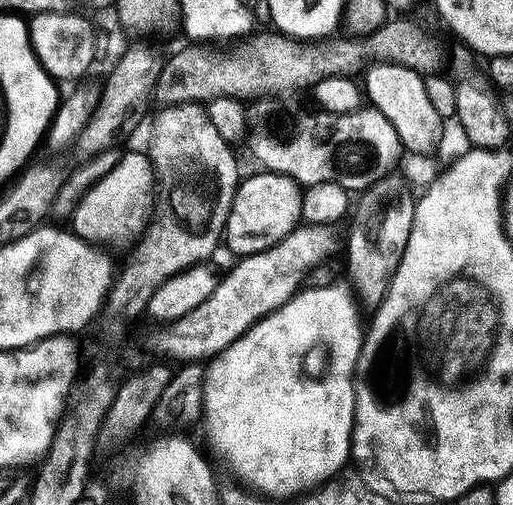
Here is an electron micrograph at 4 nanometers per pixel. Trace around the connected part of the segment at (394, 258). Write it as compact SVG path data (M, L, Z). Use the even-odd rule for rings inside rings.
M392 172L362 191L358 195L359 203L356 206L354 203L349 218L352 226L347 238L347 270L351 273L350 285L364 307L378 308L383 303L397 264L401 264L401 256L405 256L417 201L416 195L411 193L412 187L404 175Z

